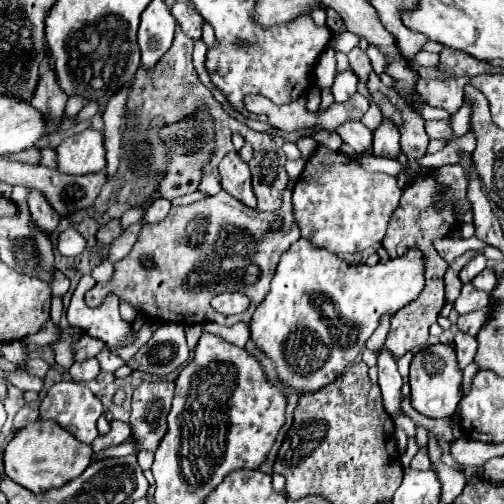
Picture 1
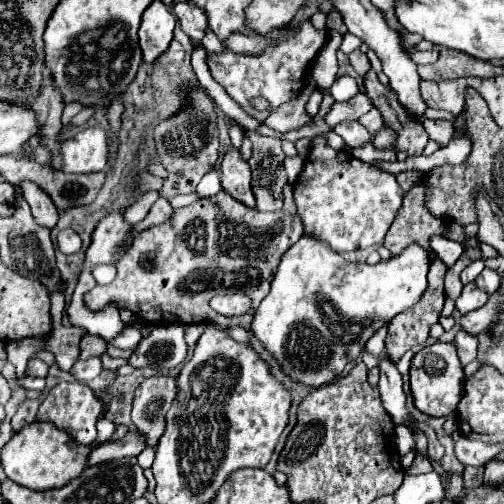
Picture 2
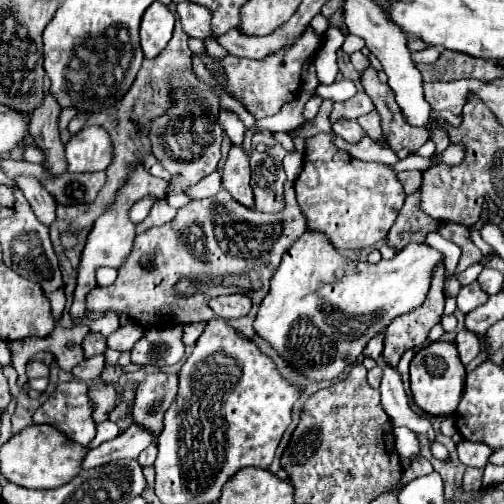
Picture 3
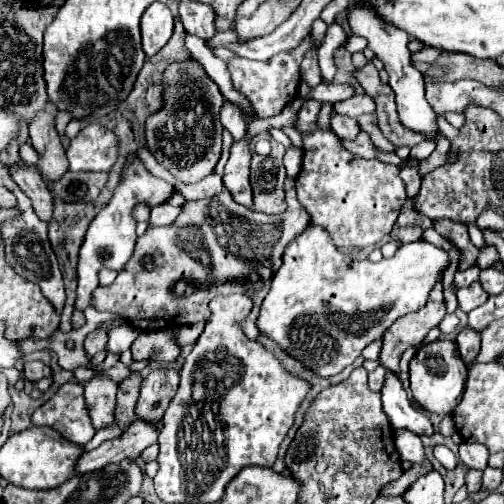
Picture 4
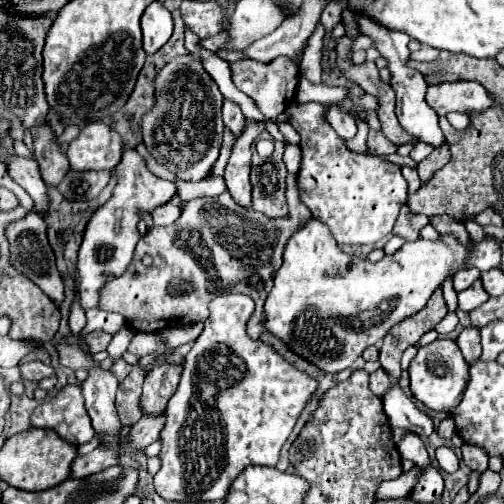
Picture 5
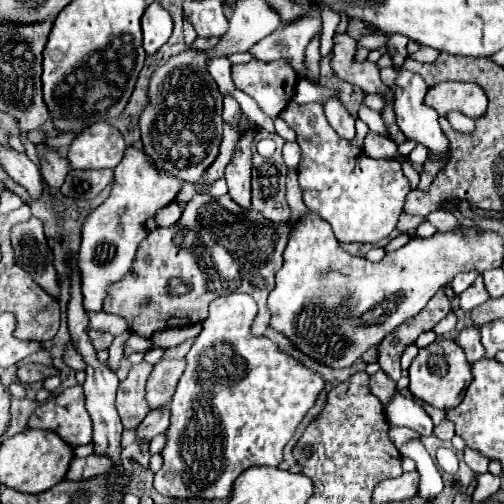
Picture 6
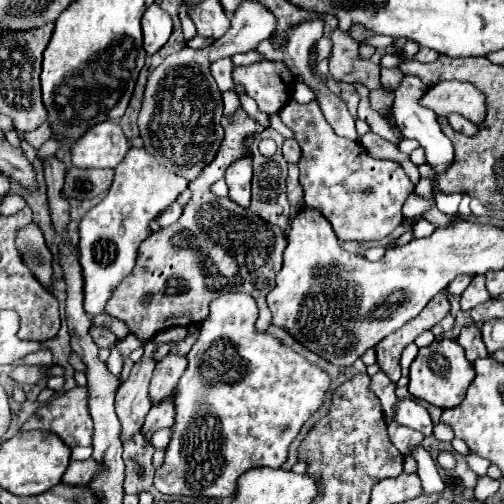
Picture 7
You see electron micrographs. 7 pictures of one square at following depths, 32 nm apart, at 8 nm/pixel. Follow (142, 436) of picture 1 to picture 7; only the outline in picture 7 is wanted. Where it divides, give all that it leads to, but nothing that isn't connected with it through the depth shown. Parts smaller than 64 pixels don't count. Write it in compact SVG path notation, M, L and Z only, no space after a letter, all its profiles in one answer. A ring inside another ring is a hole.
M164 356L152 374L150 380L150 402L152 404L160 404L164 400L168 400L180 380L180 376L186 370L186 358L182 356Z

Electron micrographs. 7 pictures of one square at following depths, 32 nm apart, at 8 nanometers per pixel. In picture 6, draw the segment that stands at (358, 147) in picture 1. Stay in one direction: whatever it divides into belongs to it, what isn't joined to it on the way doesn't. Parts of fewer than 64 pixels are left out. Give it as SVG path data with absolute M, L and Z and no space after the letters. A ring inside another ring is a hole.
M326 100L324 102L324 114L338 136L342 136L346 140L352 140L356 136L354 118L348 114L346 106L340 100Z

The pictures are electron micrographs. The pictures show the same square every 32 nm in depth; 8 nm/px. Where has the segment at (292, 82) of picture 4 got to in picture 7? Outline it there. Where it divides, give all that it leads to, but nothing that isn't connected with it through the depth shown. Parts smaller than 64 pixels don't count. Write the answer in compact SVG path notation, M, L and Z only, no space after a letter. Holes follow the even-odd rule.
M254 62L250 66L234 66L232 78L234 84L240 84L266 114L280 112L292 98L294 74L284 62Z

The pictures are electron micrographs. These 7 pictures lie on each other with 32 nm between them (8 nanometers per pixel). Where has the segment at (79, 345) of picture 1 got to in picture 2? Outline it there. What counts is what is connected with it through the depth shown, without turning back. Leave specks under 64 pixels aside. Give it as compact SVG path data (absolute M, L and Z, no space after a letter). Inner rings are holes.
M84 336L82 340L80 340L80 358L84 360L84 358L92 358L92 356L100 356L102 352L106 352L106 344L104 344L104 340L100 340L98 336Z

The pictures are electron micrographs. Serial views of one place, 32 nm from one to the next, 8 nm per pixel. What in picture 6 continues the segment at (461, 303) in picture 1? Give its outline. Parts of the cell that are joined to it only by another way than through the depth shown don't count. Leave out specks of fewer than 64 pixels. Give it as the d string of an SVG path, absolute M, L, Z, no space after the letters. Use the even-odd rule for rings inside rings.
M478 276L476 282L474 282L468 290L464 290L464 292L460 294L460 308L462 308L464 312L470 312L470 310L474 310L476 306L484 304L488 298L490 298L490 296L488 296L488 292L486 292L486 288L484 288L484 284L482 284L482 278Z

